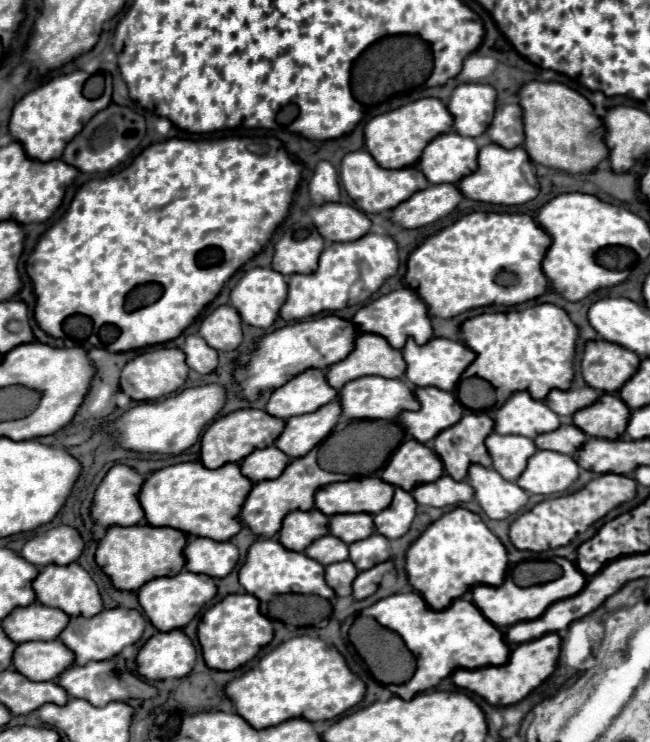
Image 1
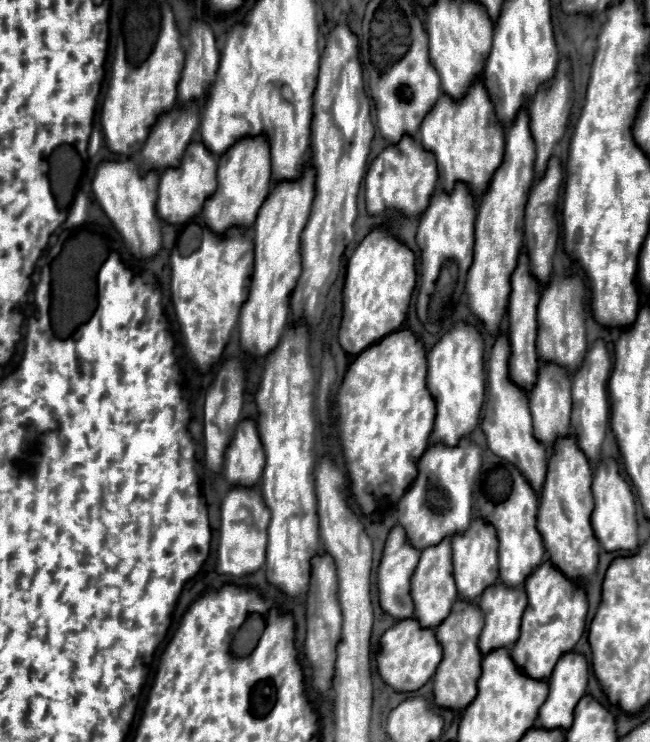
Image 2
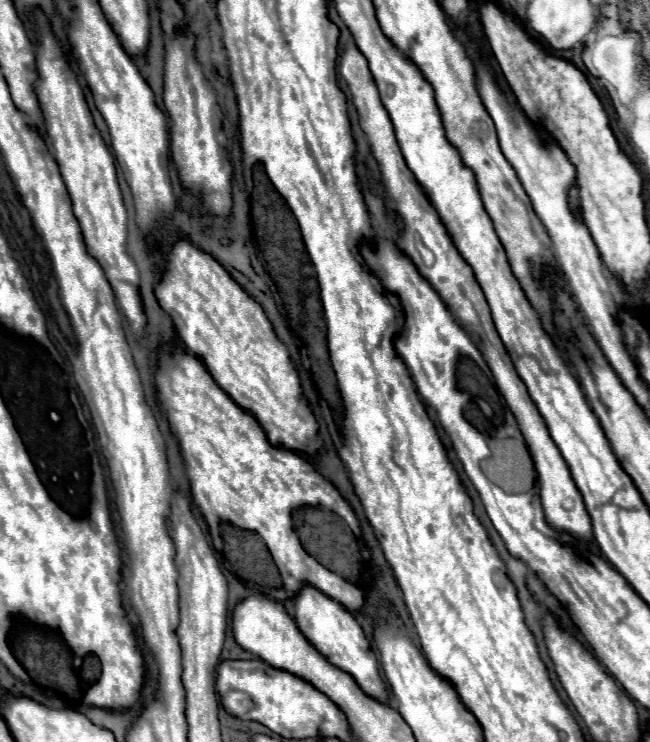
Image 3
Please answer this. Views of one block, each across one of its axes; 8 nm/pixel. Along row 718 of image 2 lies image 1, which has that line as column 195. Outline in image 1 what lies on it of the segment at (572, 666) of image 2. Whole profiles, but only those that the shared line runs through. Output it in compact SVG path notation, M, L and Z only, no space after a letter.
M190 538L184 554L190 572L208 574L212 578L228 576L240 558L234 542L216 542L210 538Z

